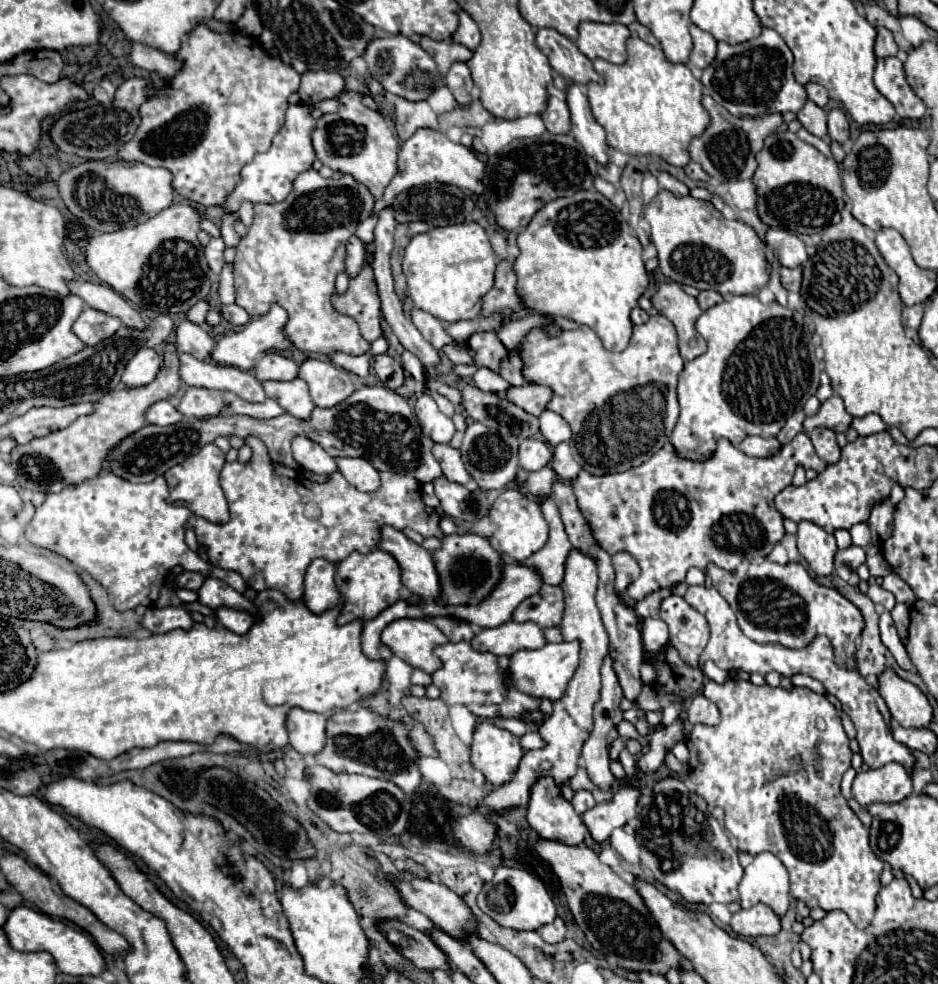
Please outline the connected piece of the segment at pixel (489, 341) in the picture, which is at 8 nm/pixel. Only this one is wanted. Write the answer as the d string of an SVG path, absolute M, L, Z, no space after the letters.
M500 328L490 330L490 332L476 332L466 340L466 346L468 346L468 350L474 352L474 358L470 364L454 366L454 372L458 378L470 378L482 366L490 368L492 372L500 372L500 364L502 364L502 360L508 358L508 350L500 342L498 330Z

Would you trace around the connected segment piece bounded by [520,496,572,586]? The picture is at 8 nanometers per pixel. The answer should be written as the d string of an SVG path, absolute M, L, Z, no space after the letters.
M552 496L544 498L540 502L540 508L542 508L542 514L544 514L548 526L550 526L550 538L544 544L544 548L534 552L530 558L522 560L520 564L526 568L532 568L546 584L558 586L562 582L564 562L566 562L566 556L568 556L572 544L566 536L566 530L562 528L562 520L560 520L558 506L556 506L554 498Z

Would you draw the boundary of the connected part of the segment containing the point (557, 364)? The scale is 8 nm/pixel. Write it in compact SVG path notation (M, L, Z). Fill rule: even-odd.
M658 314L646 324L634 326L632 340L626 350L610 352L602 346L602 340L588 328L580 326L576 330L564 330L560 336L550 338L540 328L528 332L522 342L522 358L526 362L524 378L528 382L544 384L554 390L554 398L548 408L558 412L572 428L572 452L578 464L590 474L610 474L624 472L642 462L646 462L662 444L666 444L674 424L678 420L678 398L676 382L682 370L682 358L678 354L676 328L674 324Z

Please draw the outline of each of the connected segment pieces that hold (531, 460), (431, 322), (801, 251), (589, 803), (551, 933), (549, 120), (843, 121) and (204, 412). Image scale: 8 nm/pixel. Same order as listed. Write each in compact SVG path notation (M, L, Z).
M528 438L520 442L520 466L526 470L544 468L552 458L552 450L542 438Z
M412 308L410 312L410 318L414 322L414 326L418 328L418 332L424 336L424 340L428 340L436 350L440 350L444 344L448 342L454 342L446 332L444 332L444 326L438 318L434 318L432 314L424 312L424 310L418 310L418 308Z
M768 228L764 240L766 240L768 246L774 248L780 264L786 266L786 268L802 266L808 260L804 242L796 234L788 232L784 228Z
M578 790L576 794L574 794L574 798L572 798L572 806L574 806L574 810L582 816L586 810L590 810L592 806L594 806L596 802L594 802L594 798L592 798L592 792L588 792L588 790Z
M556 918L554 924L546 924L540 928L540 936L546 942L562 942L566 936L566 924L562 922L562 918Z
M550 98L548 108L542 114L542 120L548 128L548 132L554 134L568 134L570 132L570 110L568 104L560 98Z
M838 108L830 110L830 114L828 114L828 136L830 136L830 140L836 140L836 142L844 144L850 138L848 128L850 126L848 126L846 114L842 110L838 110Z
M188 388L184 396L178 402L178 410L190 418L208 418L208 416L218 416L224 412L228 406L226 392L220 390L208 390L208 388Z

